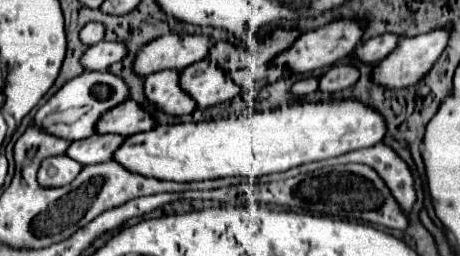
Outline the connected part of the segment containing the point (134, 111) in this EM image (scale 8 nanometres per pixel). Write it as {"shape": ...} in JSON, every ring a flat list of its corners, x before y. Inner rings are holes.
{"shape":[[127,99,127,103,119,103,119,107,113,107,111,111,105,111,97,123,95,133,115,133,115,135,135,135,143,133,155,127,155,121,133,101]]}

